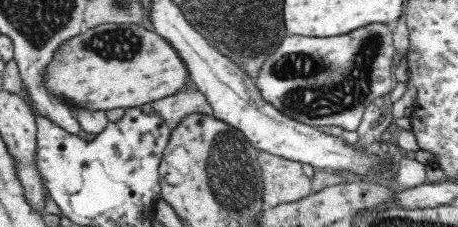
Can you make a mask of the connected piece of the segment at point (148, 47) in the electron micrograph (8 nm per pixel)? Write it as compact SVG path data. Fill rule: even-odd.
M107 24L91 29L84 28L79 35L62 44L55 53L54 60L47 66L45 87L67 104L90 110L106 111L150 104L180 92L183 86L190 83L186 63L182 61L178 51L155 30L145 29L139 24Z

